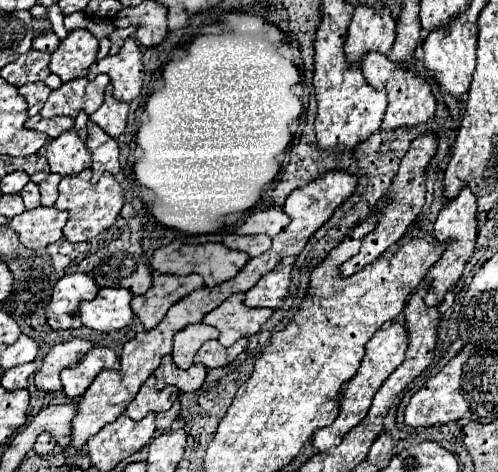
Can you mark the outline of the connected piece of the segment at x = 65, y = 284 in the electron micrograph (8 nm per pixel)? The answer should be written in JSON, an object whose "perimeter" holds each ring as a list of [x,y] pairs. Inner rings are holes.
{"perimeter":[[[68,274],[54,286],[52,300],[46,306],[46,318],[54,330],[74,330],[82,326],[78,306],[82,300],[96,298],[98,288],[88,274]]]}

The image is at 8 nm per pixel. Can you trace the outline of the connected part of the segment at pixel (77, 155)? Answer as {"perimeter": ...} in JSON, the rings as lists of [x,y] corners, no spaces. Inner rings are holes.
{"perimeter":[[[74,130],[60,134],[46,144],[46,158],[50,170],[60,176],[76,176],[84,168],[90,168],[92,156],[80,136]]]}

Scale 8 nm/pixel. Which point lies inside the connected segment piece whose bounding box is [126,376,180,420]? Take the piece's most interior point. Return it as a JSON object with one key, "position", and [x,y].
{"position":[149,399]}

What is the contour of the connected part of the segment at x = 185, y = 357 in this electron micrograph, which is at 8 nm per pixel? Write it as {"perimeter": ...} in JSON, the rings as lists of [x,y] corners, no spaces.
{"perimeter":[[[192,324],[190,328],[176,332],[174,350],[172,350],[172,358],[174,358],[176,366],[182,370],[188,370],[192,366],[194,354],[200,350],[200,346],[216,336],[218,336],[216,328],[206,326],[206,324]]]}

